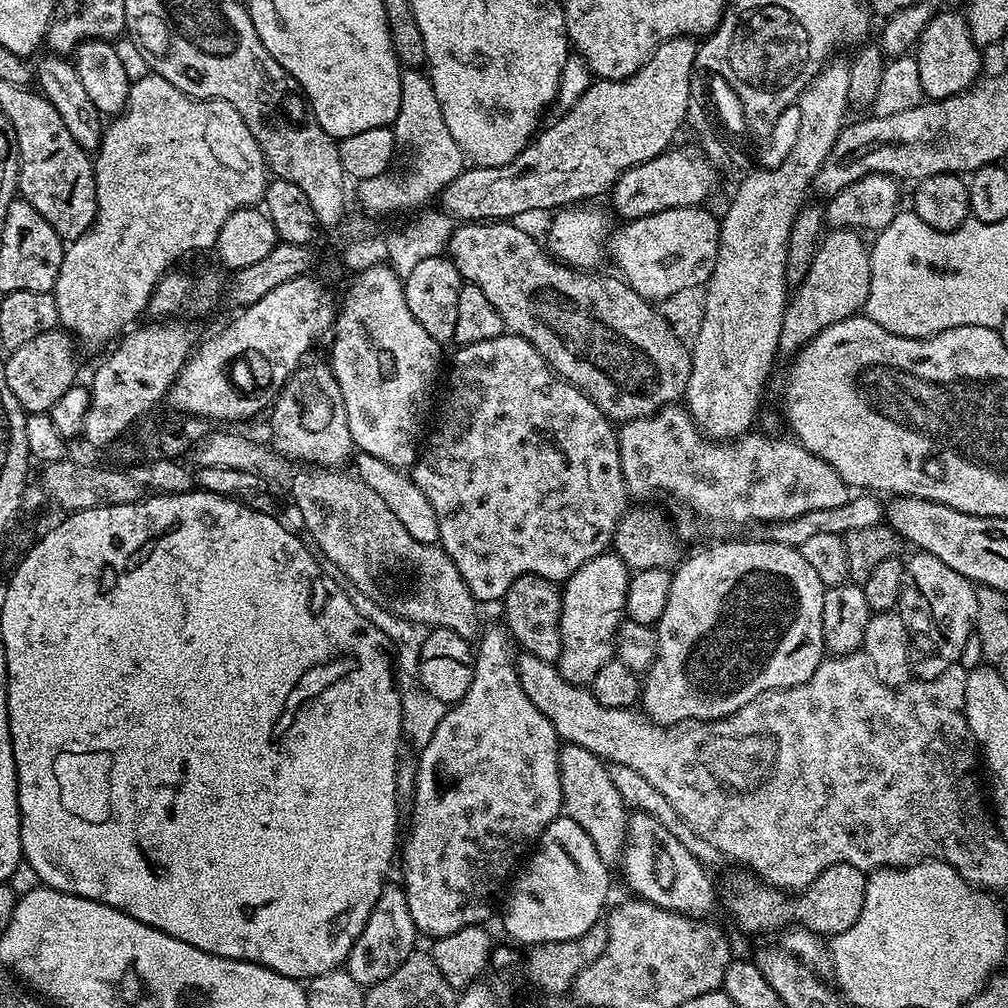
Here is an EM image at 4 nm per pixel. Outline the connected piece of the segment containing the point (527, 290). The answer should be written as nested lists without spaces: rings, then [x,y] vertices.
[[[464,222],[459,226],[453,227],[452,237],[448,240],[446,255],[449,260],[454,262],[454,266],[458,266],[458,274],[461,281],[478,285],[482,290],[482,294],[486,294],[486,298],[490,298],[490,302],[494,305],[494,310],[498,310],[498,314],[502,314],[502,322],[505,329],[511,335],[521,336],[523,340],[530,342],[530,346],[534,346],[534,350],[538,350],[540,357],[548,363],[549,368],[560,379],[566,381],[568,384],[573,384],[579,392],[586,394],[586,398],[590,398],[590,402],[594,402],[594,406],[598,406],[598,410],[602,410],[602,414],[608,417],[609,420],[623,422],[625,420],[633,420],[634,418],[642,418],[643,416],[654,414],[659,408],[665,408],[667,404],[677,403],[683,397],[688,375],[691,372],[690,348],[675,336],[671,326],[662,317],[661,313],[649,301],[641,298],[629,284],[624,283],[623,279],[617,278],[615,275],[612,275],[613,277],[595,276],[597,274],[595,271],[577,270],[560,263],[559,260],[553,258],[545,251],[541,241],[539,244],[530,233],[523,232],[516,224],[519,223]]]

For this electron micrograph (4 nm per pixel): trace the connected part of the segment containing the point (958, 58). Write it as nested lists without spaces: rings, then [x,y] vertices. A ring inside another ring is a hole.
[[[938,11],[914,48],[925,97],[928,100],[945,100],[957,96],[959,92],[968,91],[981,75],[980,52],[968,29],[968,21],[961,13],[959,16],[956,12]]]

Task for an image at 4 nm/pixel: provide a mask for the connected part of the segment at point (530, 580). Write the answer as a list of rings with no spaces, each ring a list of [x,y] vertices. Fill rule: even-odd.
[[[526,574],[515,580],[506,590],[502,601],[504,620],[508,635],[517,645],[520,644],[525,653],[534,658],[542,658],[542,662],[556,664],[562,650],[562,634],[560,633],[560,601],[562,588],[557,581],[547,580],[534,574]]]

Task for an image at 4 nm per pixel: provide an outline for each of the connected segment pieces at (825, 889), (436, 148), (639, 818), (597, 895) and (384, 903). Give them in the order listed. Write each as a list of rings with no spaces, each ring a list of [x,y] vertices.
[[[836,863],[827,867],[810,886],[793,894],[755,882],[753,877],[745,877],[734,884],[730,894],[730,910],[739,928],[750,934],[766,934],[776,930],[780,932],[796,925],[818,933],[821,937],[831,938],[854,926],[865,908],[868,876],[850,863]]]
[[[404,70],[400,73],[400,81],[402,100],[392,129],[397,145],[401,149],[408,148],[412,155],[412,169],[401,180],[393,174],[385,174],[355,185],[356,200],[369,212],[369,217],[408,212],[411,208],[422,207],[427,200],[435,201],[444,187],[454,182],[466,167],[464,151],[454,142],[450,130],[446,130],[446,118],[442,118],[442,106],[438,94],[434,94],[432,80],[423,71]]]
[[[639,810],[633,811],[628,818],[628,831],[622,869],[624,880],[633,888],[635,895],[641,900],[649,900],[671,912],[681,912],[683,916],[708,918],[716,908],[716,888],[708,877],[709,869],[700,863],[662,822],[658,822],[650,814]]]
[[[563,814],[557,816],[550,826],[546,826],[527,860],[519,869],[520,877],[518,872],[511,881],[512,889],[510,884],[508,901],[504,904],[504,928],[517,940],[517,945],[531,946],[578,938],[598,923],[608,900],[610,868],[598,858],[594,842],[590,842],[586,830],[582,830],[578,822]]]
[[[385,883],[382,894],[378,894],[378,902],[374,902],[374,910],[370,910],[370,918],[366,918],[366,926],[362,926],[362,934],[354,942],[346,961],[346,971],[354,982],[362,986],[371,986],[382,982],[382,978],[390,978],[412,952],[417,951],[418,933],[414,918],[410,918],[410,906],[406,902],[406,894],[399,883]]]

